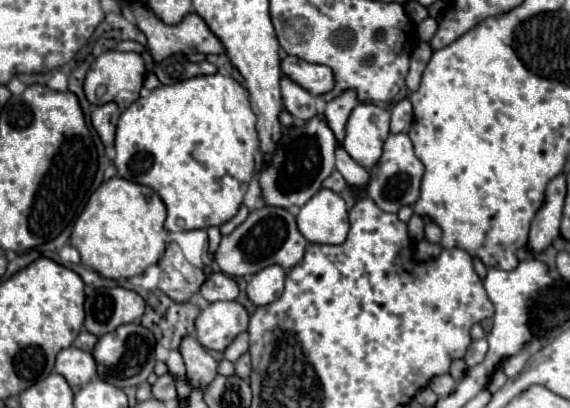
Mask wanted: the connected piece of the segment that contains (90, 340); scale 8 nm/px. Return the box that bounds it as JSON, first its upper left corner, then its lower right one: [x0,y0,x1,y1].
[75,331,97,351]

